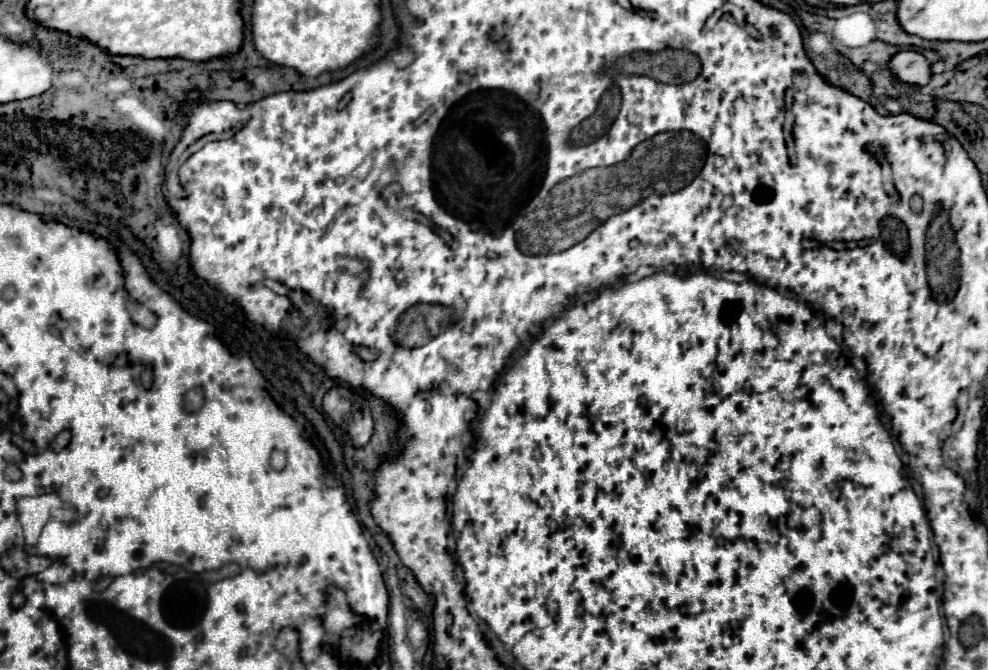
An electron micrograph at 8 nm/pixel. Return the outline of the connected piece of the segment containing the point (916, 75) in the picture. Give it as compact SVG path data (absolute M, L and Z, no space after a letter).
M902 50L890 60L890 70L906 84L924 86L932 78L932 70L928 60L914 50Z

